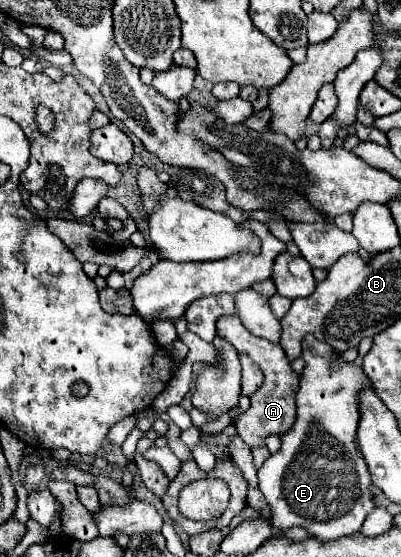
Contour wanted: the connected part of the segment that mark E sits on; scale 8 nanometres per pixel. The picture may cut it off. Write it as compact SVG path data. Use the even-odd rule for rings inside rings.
M306 335L302 341L302 359L306 365L296 393L296 421L286 433L280 435L282 447L264 461L264 465L258 469L258 479L260 491L264 493L264 499L272 511L270 521L276 529L286 531L292 527L302 527L318 541L332 541L350 533L358 533L368 511L374 509L372 493L368 489L370 473L356 443L360 423L358 399L364 389L372 389L372 383L360 365L342 361L328 343L318 341L312 335Z

